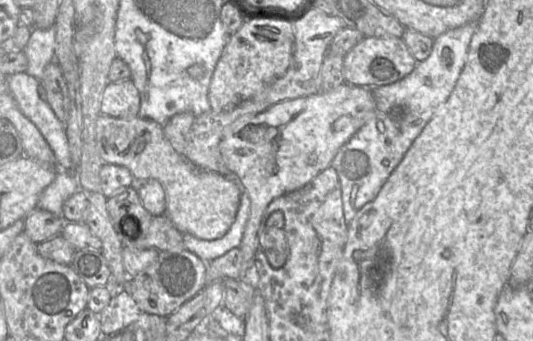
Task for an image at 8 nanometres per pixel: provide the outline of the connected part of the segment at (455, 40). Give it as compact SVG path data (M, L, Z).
M478 23L464 24L434 38L430 55L425 60L417 62L413 71L404 78L384 86L367 87L371 88L375 99L373 116L339 149L331 163L339 177L344 217L348 225L364 205L377 197L415 138L451 94L465 65L471 38L477 30Z

